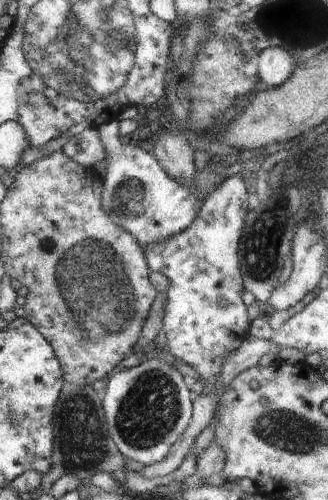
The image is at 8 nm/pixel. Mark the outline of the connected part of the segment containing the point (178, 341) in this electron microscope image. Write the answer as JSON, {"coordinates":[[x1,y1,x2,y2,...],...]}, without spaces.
{"coordinates":[[237,176,224,179,204,201,196,220,185,231,165,241,147,244,143,249,149,270,162,273,169,280,165,292,162,332,166,334,170,354,192,367,202,379,201,385,212,377,218,377,224,361,250,336,252,322,248,317,247,306,242,301,245,289,238,255,238,243,249,211,245,182]]}

